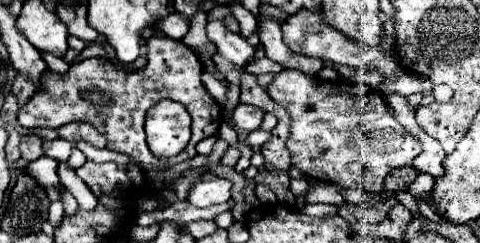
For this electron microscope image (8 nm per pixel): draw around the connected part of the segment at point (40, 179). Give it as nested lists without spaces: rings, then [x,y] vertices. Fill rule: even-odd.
[[[39,157],[37,161],[27,165],[27,175],[35,179],[35,183],[39,183],[39,187],[47,193],[47,197],[51,201],[59,199],[59,177],[57,177],[57,161],[51,157]]]

